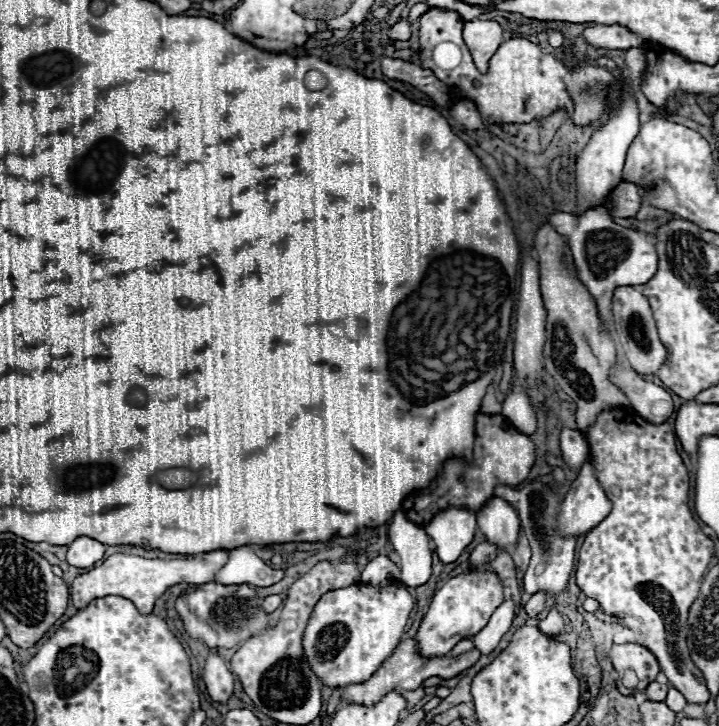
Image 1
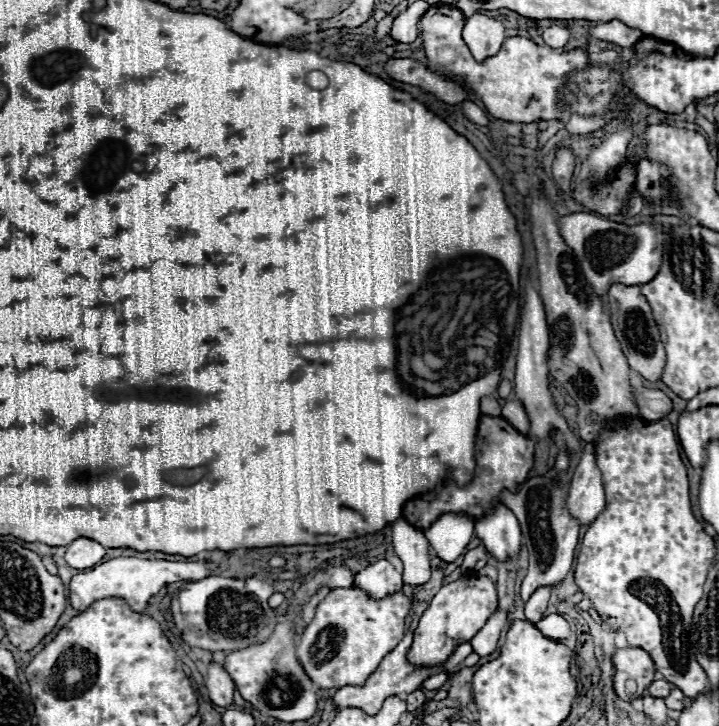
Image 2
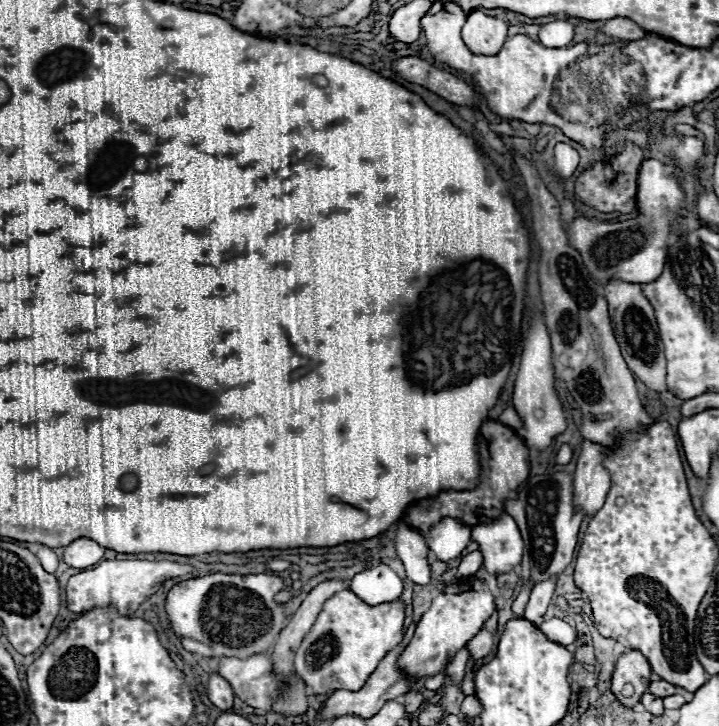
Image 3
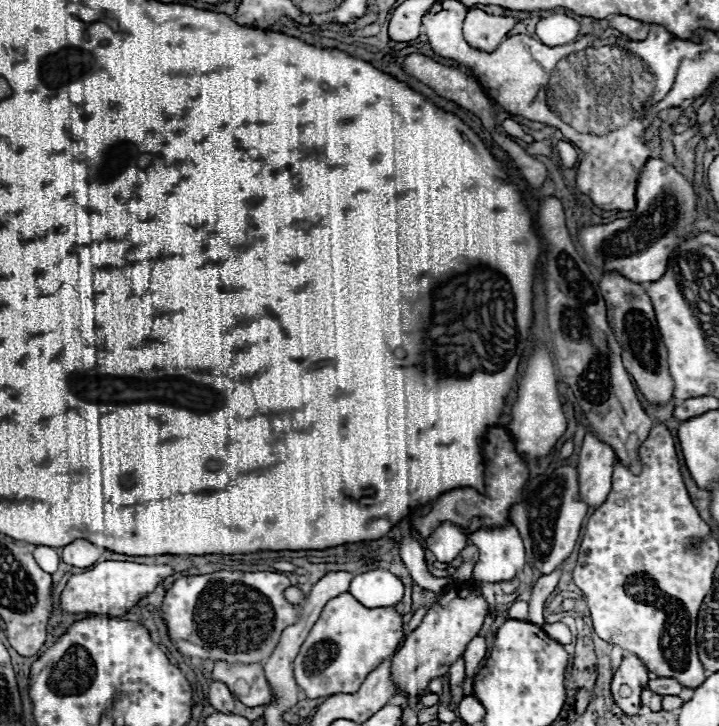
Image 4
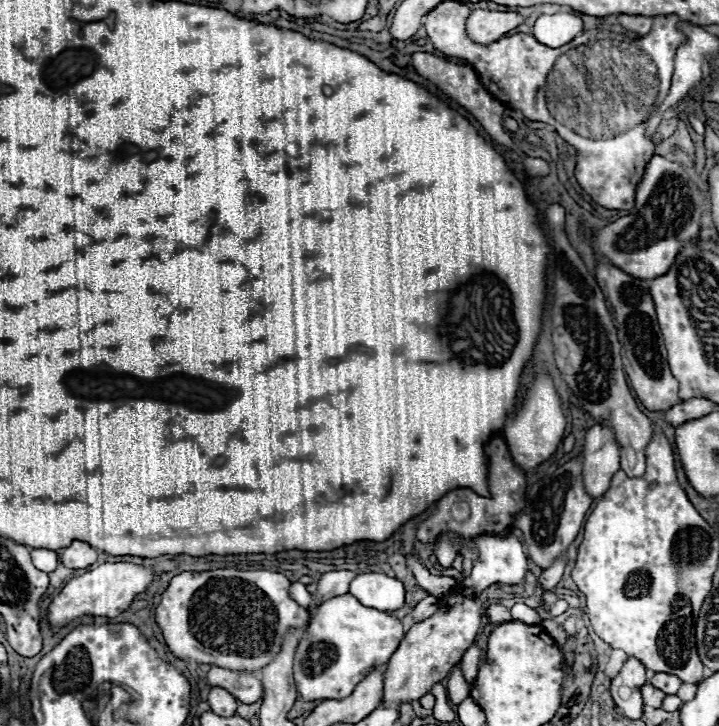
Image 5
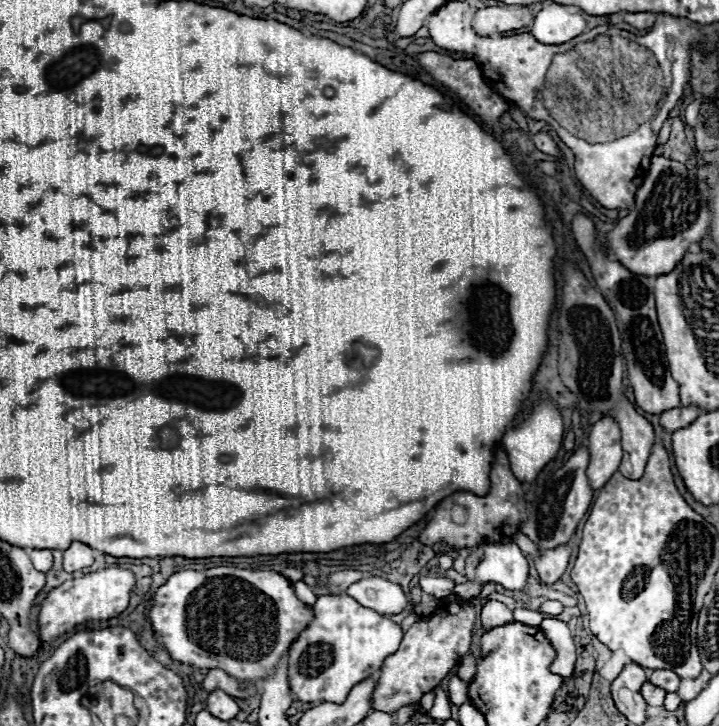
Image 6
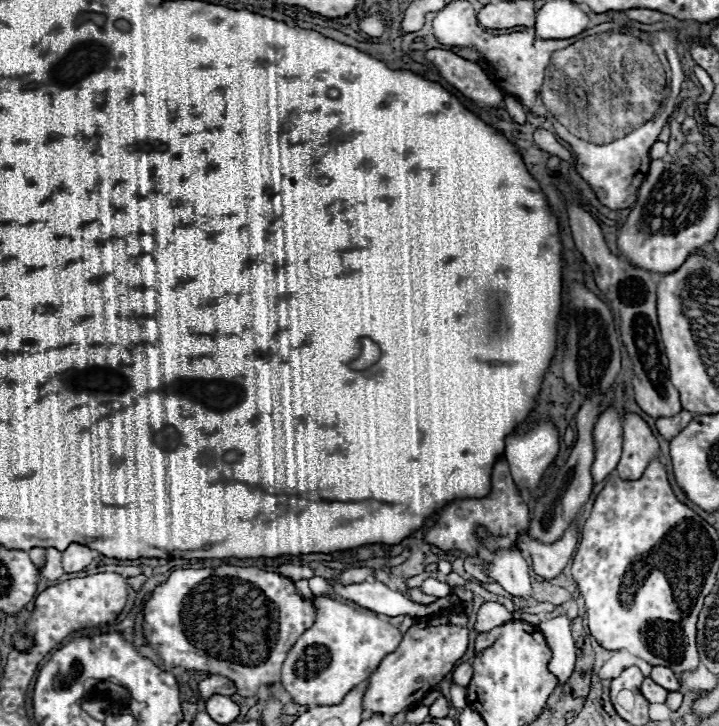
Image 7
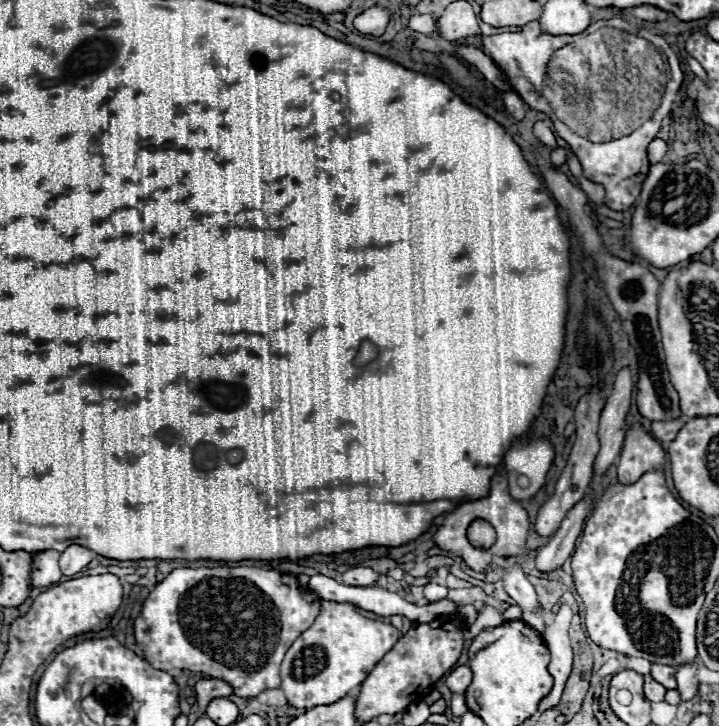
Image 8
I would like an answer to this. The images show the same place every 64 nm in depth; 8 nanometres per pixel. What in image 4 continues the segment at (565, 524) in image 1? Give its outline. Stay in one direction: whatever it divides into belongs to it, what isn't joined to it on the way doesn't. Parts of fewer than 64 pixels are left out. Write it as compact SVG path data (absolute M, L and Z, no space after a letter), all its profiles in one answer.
M586 434L578 460L578 486L580 498L590 508L598 508L610 494L614 462L618 462L616 452L592 434Z

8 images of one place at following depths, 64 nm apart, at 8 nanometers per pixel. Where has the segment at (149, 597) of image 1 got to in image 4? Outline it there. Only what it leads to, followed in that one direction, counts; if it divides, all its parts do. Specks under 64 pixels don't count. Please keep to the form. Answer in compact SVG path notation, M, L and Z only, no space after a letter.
M106 560L96 564L92 570L74 574L62 596L60 608L64 612L88 612L88 614L110 614L110 616L124 616L130 608L134 608L144 596L156 590L156 586L172 576L176 570L168 564L138 564L138 562L120 562L120 560Z

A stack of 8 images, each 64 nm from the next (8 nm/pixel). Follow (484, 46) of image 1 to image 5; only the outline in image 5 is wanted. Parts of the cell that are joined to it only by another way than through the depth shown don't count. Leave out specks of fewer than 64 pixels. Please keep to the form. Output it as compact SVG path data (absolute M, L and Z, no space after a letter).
M474 10L466 20L466 34L476 44L492 44L500 40L506 32L518 28L524 22L524 16L518 12L490 12Z

